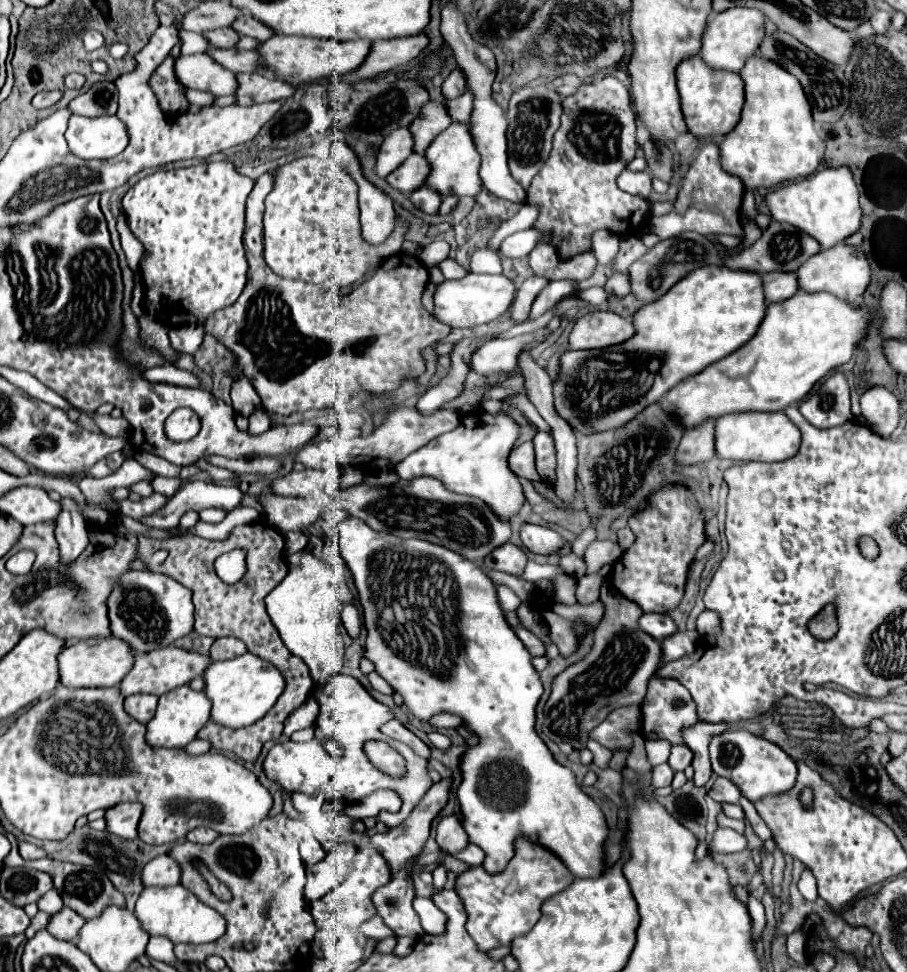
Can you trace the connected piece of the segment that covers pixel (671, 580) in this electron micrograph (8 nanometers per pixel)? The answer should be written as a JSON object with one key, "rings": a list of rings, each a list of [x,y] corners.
{"rings":[[[666,486],[666,490],[658,490],[658,494],[650,498],[644,510],[630,516],[628,526],[636,534],[636,542],[612,564],[608,584],[624,598],[636,602],[644,612],[670,612],[684,596],[696,550],[706,542],[700,504],[686,486]]]}

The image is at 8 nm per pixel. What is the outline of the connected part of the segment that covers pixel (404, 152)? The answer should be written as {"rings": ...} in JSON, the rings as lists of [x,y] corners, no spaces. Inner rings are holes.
{"rings":[[[402,126],[394,132],[390,132],[378,152],[376,160],[376,172],[378,176],[388,176],[392,170],[396,170],[410,154],[414,152],[414,138],[410,134],[410,128]]]}

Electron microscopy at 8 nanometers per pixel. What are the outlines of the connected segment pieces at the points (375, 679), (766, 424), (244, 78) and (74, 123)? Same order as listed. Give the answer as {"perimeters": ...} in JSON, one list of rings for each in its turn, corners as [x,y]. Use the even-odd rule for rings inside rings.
{"perimeters":[[[[376,672],[368,674],[368,680],[370,680],[372,688],[374,688],[374,690],[378,690],[378,692],[382,692],[382,694],[392,694],[392,692],[394,692],[394,690],[386,684],[386,680],[384,680],[384,678],[380,678]]],[[[738,412],[716,420],[716,456],[728,460],[778,462],[792,458],[800,448],[800,430],[784,412]]],[[[238,74],[238,104],[250,106],[270,100],[286,100],[294,94],[296,86],[290,86],[282,80],[268,78],[262,74]]],[[[72,116],[66,142],[70,152],[84,160],[106,160],[120,154],[128,146],[130,136],[126,124],[118,116]]]]}

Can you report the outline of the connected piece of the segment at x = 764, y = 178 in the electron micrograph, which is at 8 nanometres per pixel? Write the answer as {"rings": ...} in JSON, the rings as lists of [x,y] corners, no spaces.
{"rings":[[[760,56],[748,58],[740,76],[746,84],[746,104],[740,122],[718,146],[722,168],[740,176],[744,190],[770,188],[784,180],[814,174],[824,156],[824,142],[814,128],[810,102],[800,82],[782,66]]]}

